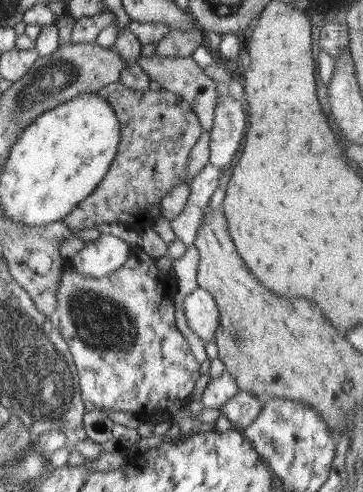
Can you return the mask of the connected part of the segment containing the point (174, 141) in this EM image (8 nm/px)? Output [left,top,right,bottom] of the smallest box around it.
[62,80,203,234]

